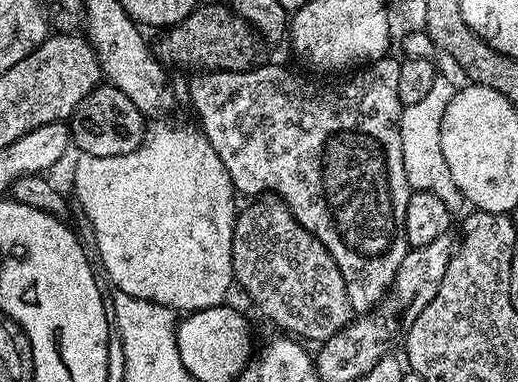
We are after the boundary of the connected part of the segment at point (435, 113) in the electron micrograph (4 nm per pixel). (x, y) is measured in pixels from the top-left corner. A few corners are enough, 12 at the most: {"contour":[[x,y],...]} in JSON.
{"contour":[[456,84],[433,89],[399,119],[412,192],[453,217],[469,204],[441,153],[441,121]]}

